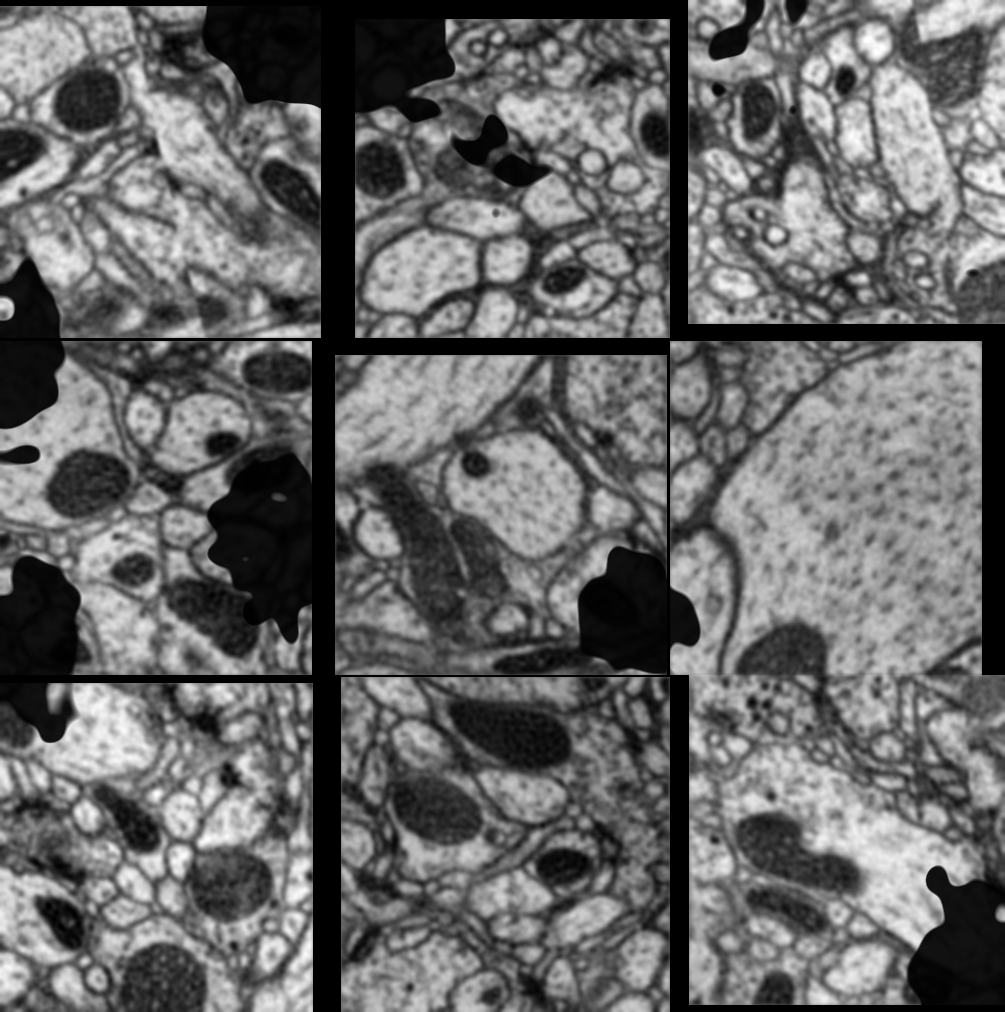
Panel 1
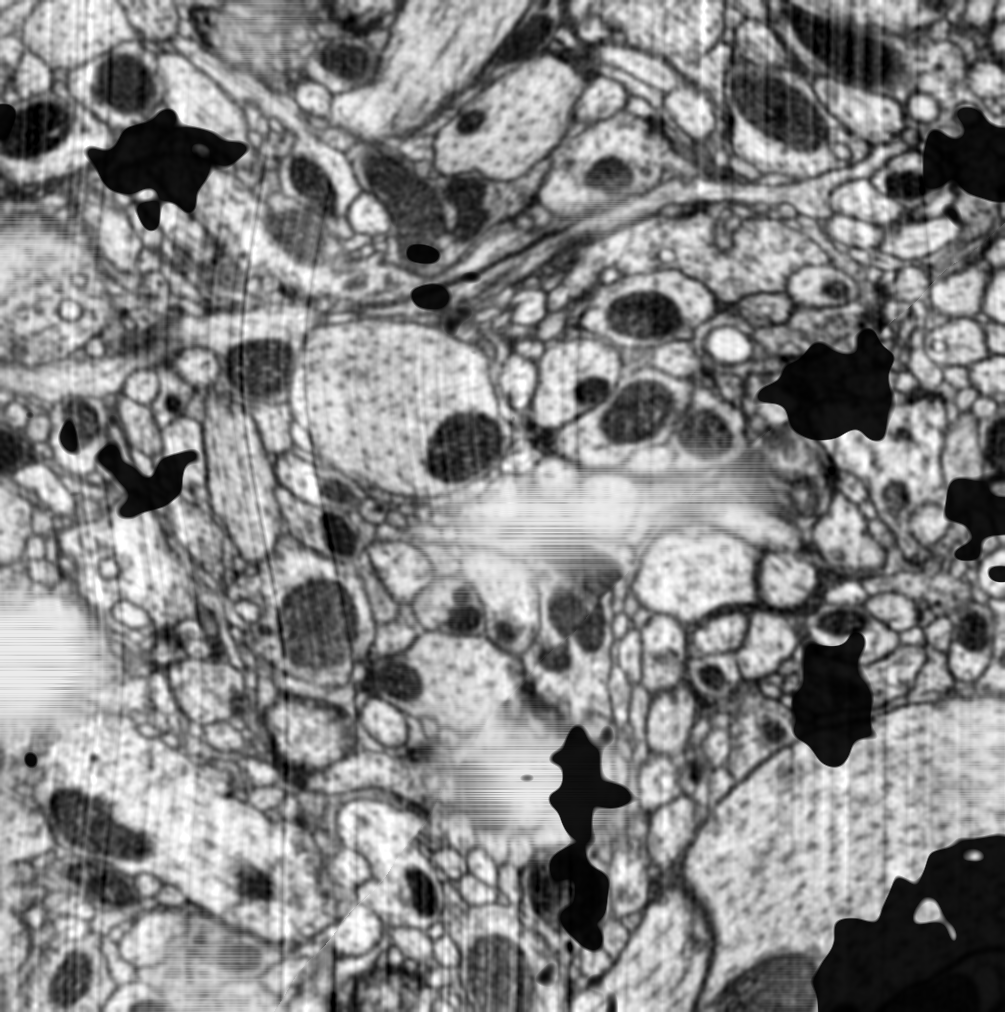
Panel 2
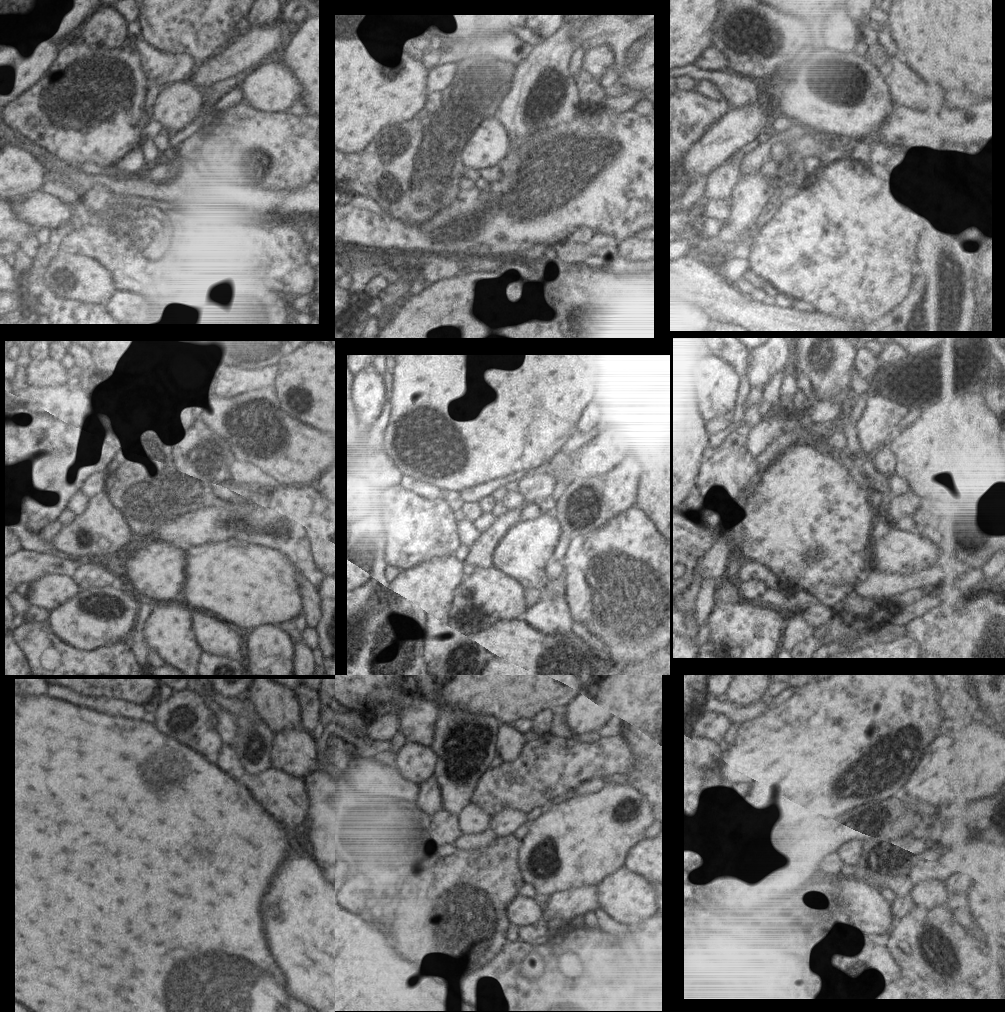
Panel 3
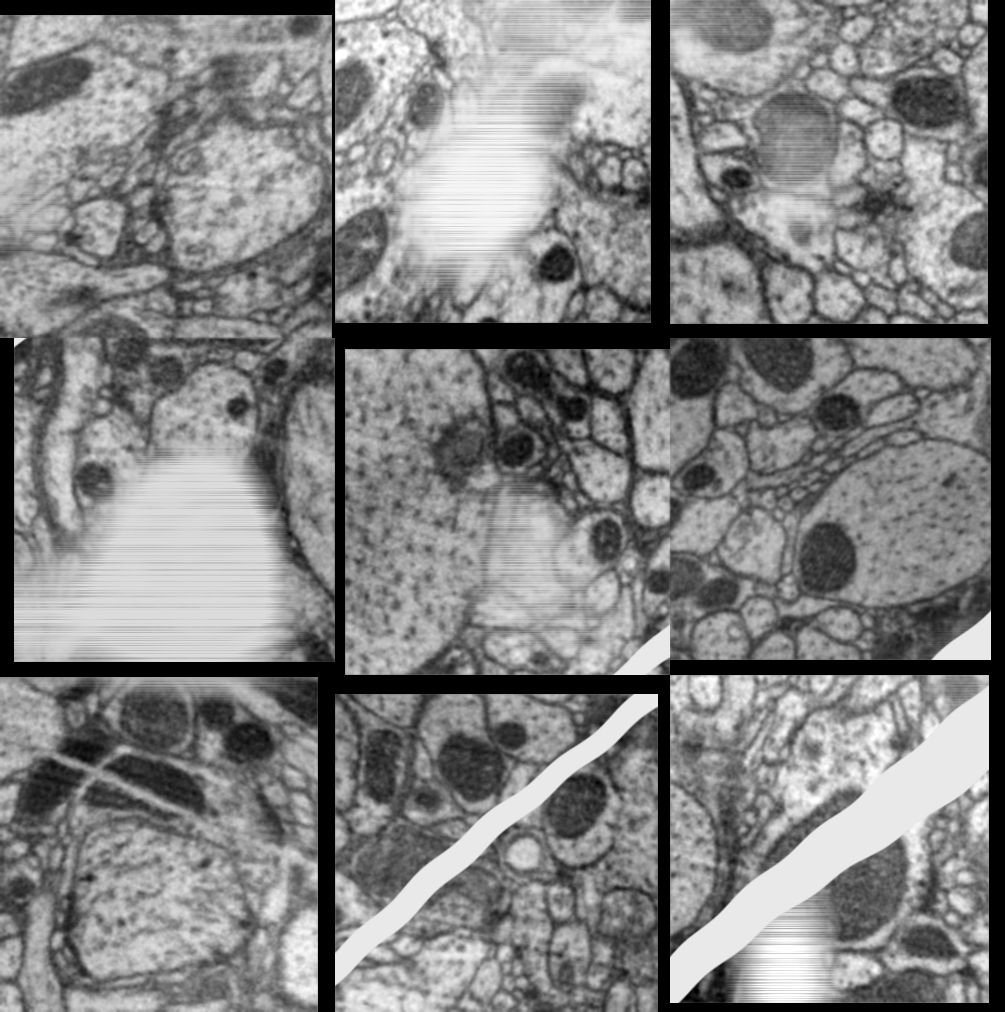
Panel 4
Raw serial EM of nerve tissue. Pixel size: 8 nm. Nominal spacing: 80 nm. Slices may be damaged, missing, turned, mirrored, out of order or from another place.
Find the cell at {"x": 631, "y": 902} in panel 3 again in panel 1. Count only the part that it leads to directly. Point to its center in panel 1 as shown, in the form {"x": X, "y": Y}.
{"x": 5, "y": 978}

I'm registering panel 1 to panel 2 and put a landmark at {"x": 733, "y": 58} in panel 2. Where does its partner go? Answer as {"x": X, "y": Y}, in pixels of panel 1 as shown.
{"x": 390, "y": 765}

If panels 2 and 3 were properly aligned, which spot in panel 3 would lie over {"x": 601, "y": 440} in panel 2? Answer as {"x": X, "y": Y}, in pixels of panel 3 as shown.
{"x": 297, "y": 455}

